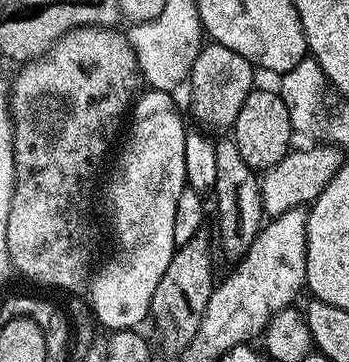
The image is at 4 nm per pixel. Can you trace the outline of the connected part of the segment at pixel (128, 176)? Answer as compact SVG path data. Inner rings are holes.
M150 88L138 96L131 109L133 126L130 127L129 138L121 149L121 158L117 161L117 174L109 185L110 191L113 192L109 201L113 204L113 225L117 228L117 250L101 270L96 270L89 289L96 324L106 325L106 330L109 331L136 330L137 324L145 316L150 316L155 287L159 287L159 279L163 279L163 271L167 271L167 263L171 263L173 250L177 248L175 207L179 207L181 192L187 188L184 171L187 131L184 119L176 113L177 105L173 99L173 93L165 93L155 88Z

